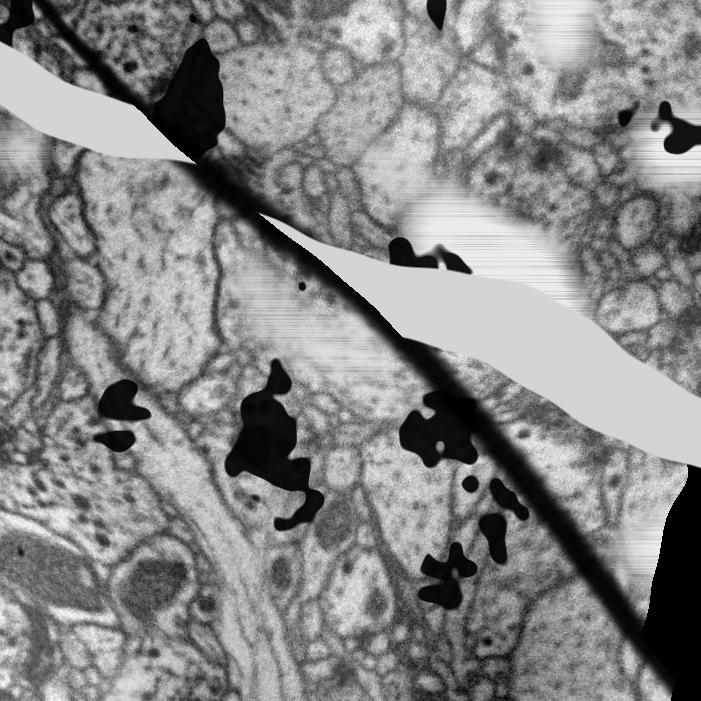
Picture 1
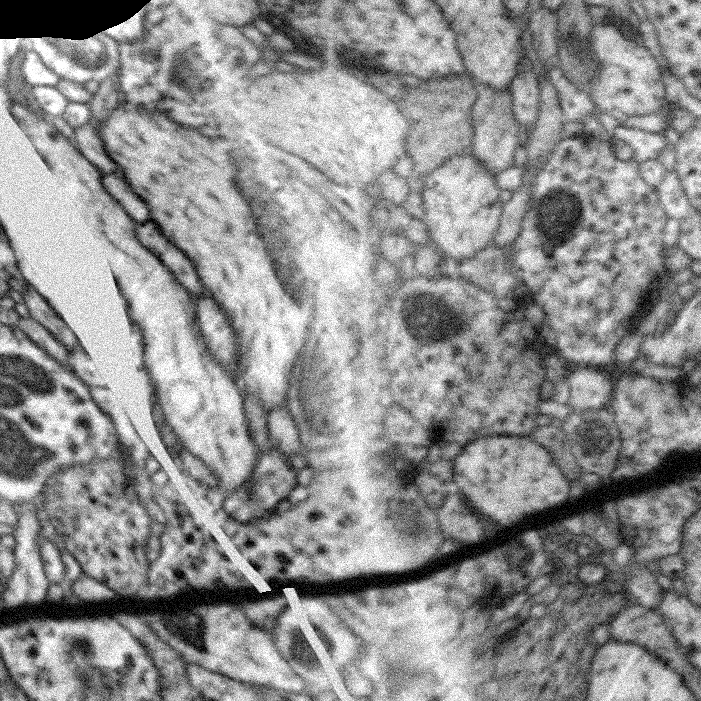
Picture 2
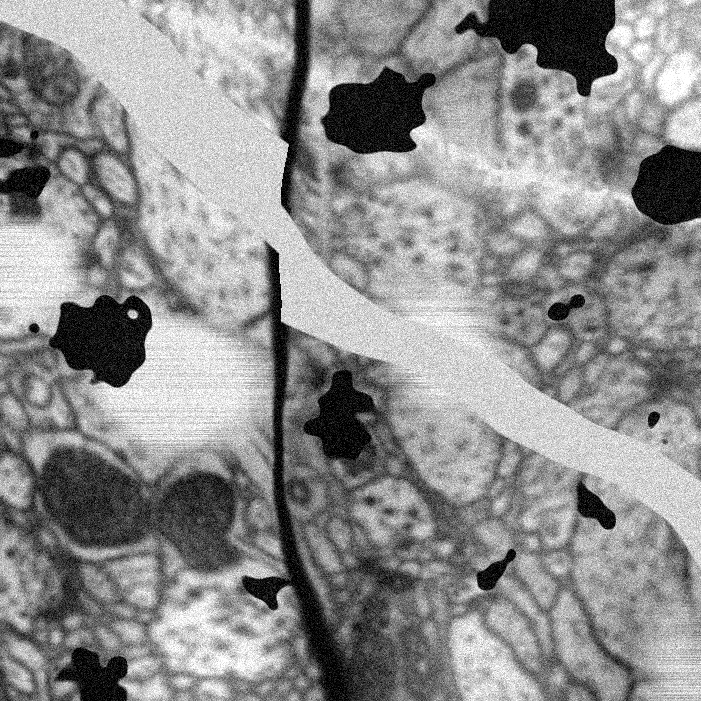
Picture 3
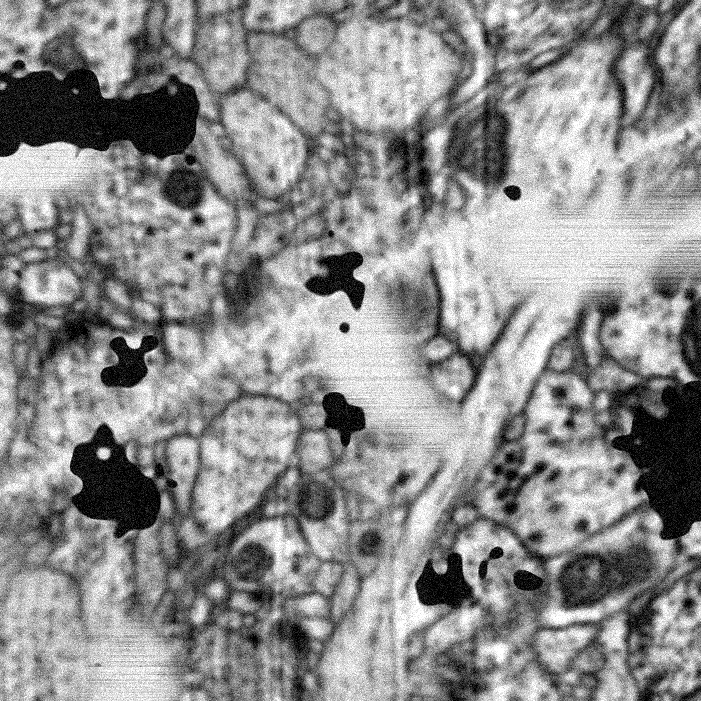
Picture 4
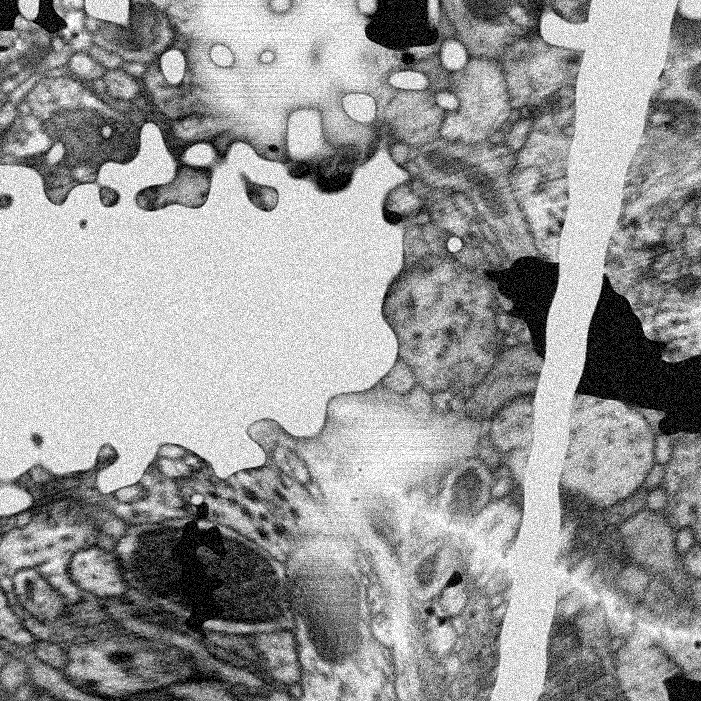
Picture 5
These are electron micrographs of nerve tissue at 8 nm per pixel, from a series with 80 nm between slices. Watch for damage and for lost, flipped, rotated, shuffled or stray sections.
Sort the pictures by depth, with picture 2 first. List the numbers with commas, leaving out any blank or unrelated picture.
2, 4, 1, 3, 5

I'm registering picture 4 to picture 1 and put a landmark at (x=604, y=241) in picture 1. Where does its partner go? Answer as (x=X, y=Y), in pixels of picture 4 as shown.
(x=64, y=212)

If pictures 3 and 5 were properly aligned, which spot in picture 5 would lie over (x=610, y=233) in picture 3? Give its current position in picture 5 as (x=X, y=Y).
(x=641, y=301)

